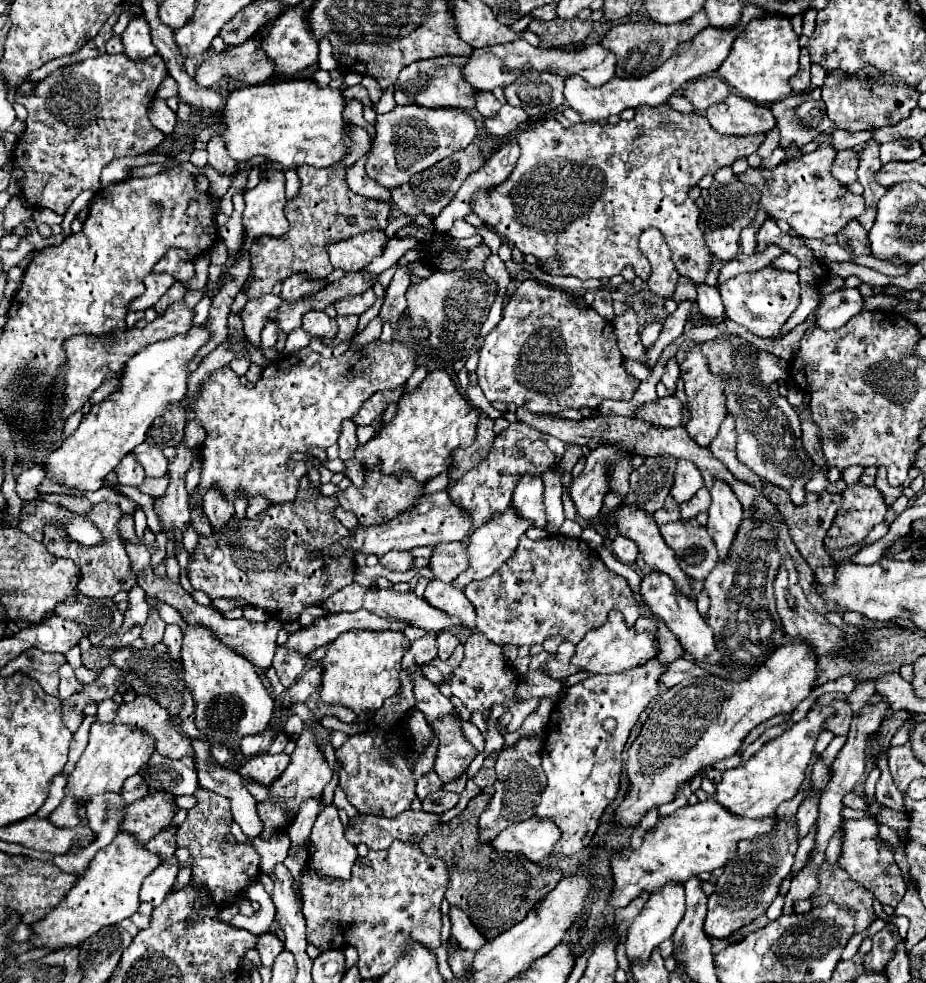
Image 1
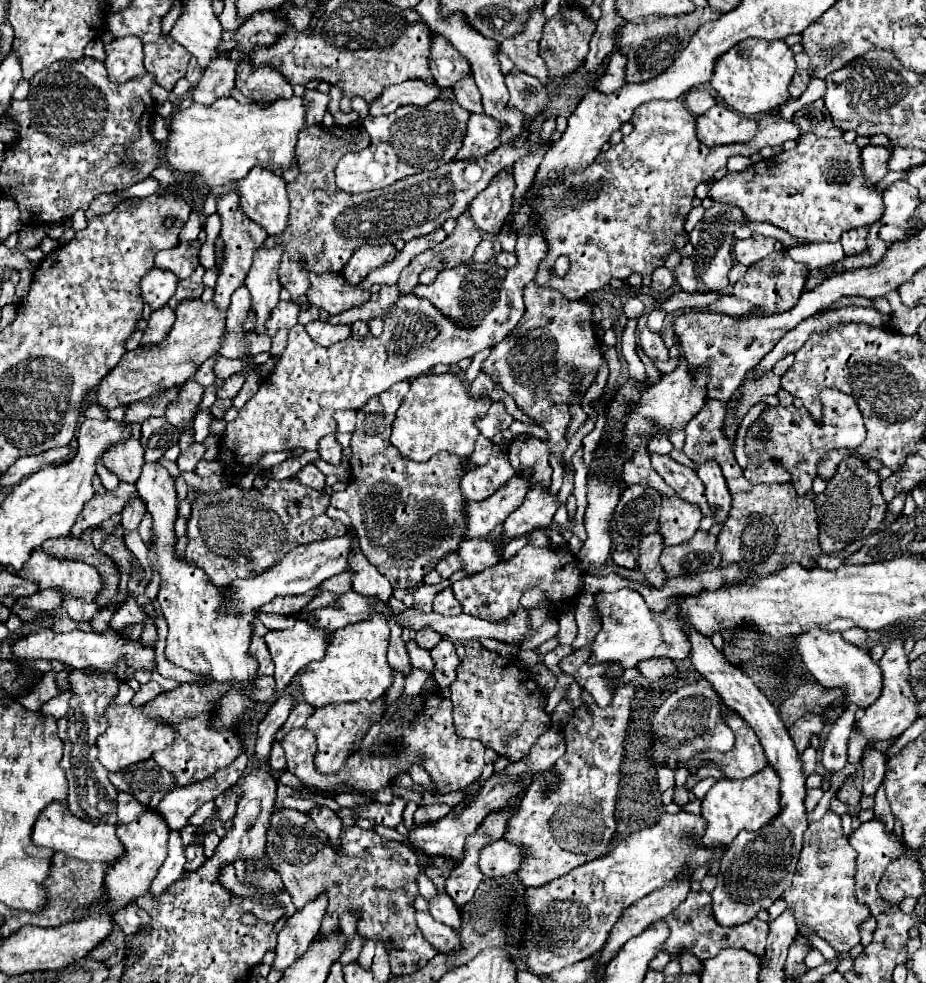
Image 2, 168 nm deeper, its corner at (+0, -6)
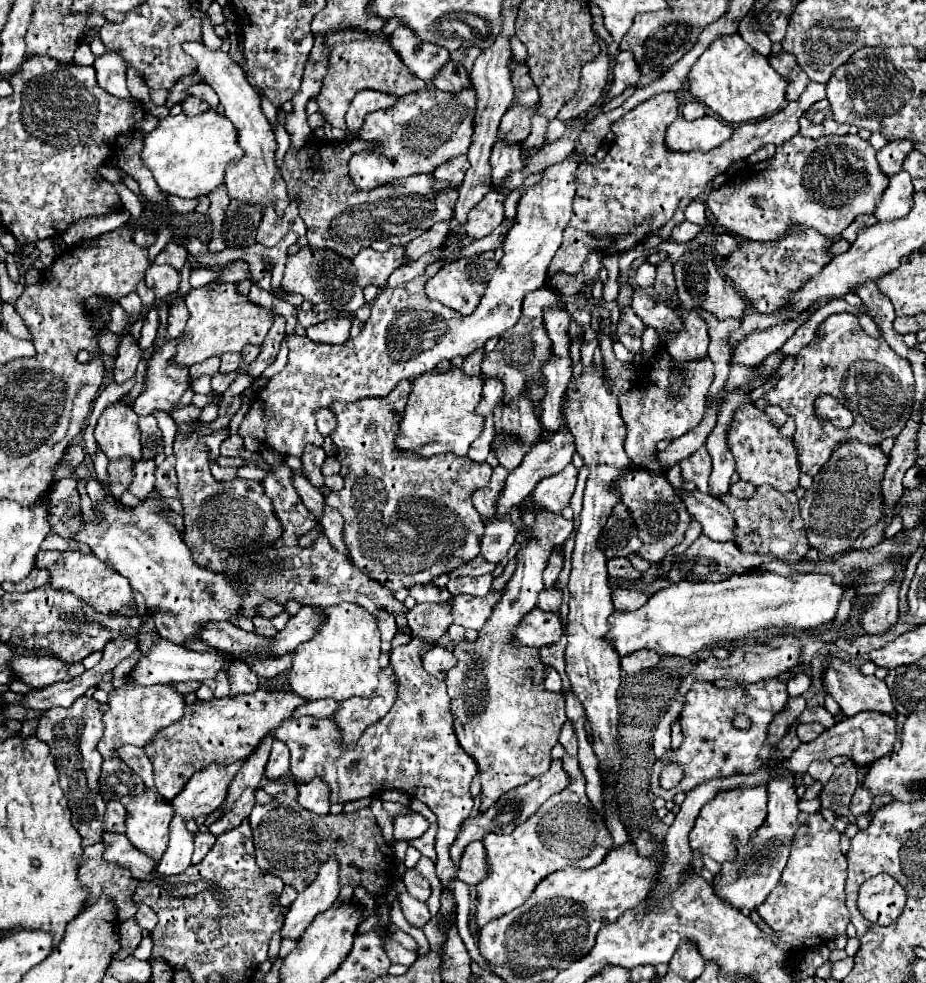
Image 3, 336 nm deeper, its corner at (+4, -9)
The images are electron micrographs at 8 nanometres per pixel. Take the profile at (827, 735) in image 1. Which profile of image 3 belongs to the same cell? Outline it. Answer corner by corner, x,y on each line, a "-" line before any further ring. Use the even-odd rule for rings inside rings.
802,723
797,727
796,733
801,743
808,743
816,739
823,731
820,723

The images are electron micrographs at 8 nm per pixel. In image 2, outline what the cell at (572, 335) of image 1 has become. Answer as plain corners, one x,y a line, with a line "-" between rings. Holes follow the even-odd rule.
530,282
524,290
524,304
526,312
516,324
516,330
512,330
508,338
504,338
490,350
490,356
482,364
482,372
488,374
492,382
498,384
504,392
508,392
520,410
524,410
546,428
550,436
548,446
552,448
564,440
564,432
572,422
572,402
578,402
580,406
584,402
584,394
580,394
580,384
584,376
592,370
598,370
598,366
604,362
604,356
600,352
602,342
594,330
592,306
586,300
568,300
556,290
542,288
536,282

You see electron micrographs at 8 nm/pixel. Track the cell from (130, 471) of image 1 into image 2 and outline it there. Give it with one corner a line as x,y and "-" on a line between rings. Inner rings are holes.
132,424
136,426
136,438
130,438
128,442
120,442
120,446
112,446
112,450
108,450
108,454
104,454
104,466
116,474
122,482
128,482
128,484
136,484
138,476
140,476
140,470
142,470
142,464
144,464
144,450
140,446
140,424

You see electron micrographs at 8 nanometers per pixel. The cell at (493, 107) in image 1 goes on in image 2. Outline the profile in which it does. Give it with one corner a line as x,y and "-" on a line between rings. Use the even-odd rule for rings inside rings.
464,78
464,82
458,82
454,86
454,94
460,106
464,106
472,114
484,114
482,106
482,94
474,82
474,78

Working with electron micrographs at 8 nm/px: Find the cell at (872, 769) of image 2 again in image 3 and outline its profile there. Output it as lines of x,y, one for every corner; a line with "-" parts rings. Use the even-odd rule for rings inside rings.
858,787
856,793
852,795
852,801
850,801
850,813
854,817
860,817
870,811
870,805
872,805
872,797
868,797
868,793
864,793
864,789

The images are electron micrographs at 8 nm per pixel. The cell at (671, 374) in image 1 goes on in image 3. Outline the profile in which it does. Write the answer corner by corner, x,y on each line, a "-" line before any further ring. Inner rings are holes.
620,309
620,323
616,327
616,333
630,333
630,335
642,335
644,331
644,323
640,321
640,317
636,317
636,313
632,313
630,309

